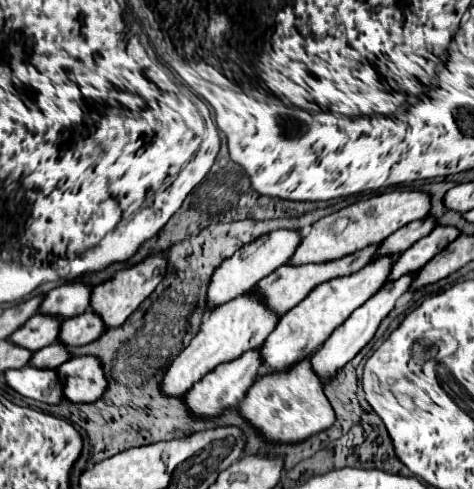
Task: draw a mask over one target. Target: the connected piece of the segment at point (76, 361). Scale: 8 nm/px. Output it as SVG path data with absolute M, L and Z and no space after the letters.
M74 357L56 367L64 381L64 397L70 403L92 403L106 389L106 377L96 357Z

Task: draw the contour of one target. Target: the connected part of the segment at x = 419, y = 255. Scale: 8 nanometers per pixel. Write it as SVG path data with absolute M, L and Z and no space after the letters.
M438 227L430 235L422 237L412 249L404 251L396 265L392 265L392 273L388 275L388 281L396 281L404 275L416 273L420 267L424 267L434 255L438 255L448 243L452 243L458 237L458 229L454 227Z

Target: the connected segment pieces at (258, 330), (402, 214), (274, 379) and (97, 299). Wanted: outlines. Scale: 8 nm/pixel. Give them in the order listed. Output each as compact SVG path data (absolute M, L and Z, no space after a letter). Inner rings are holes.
M252 291L244 293L244 297L236 297L234 301L216 307L216 311L208 315L208 321L204 319L200 323L200 329L196 337L192 337L190 345L186 345L166 367L160 381L160 393L164 397L182 397L196 381L200 381L220 363L234 361L242 353L260 347L262 341L272 333L276 323L278 323L276 313L264 307L258 299L254 299Z
M407 189L392 190L384 195L376 195L364 201L358 201L354 205L344 207L338 213L332 213L320 221L316 221L310 229L310 233L300 241L300 247L296 247L296 253L288 259L288 265L308 265L308 263L326 263L326 261L336 261L340 257L352 255L368 245L376 245L384 241L388 235L394 231L402 229L404 225L424 219L430 209L430 195L422 191L410 191ZM340 217L346 217L348 223L340 233L334 233L330 227L336 223Z
M308 359L288 369L288 373L270 373L256 379L238 405L238 415L268 443L300 443L318 431L332 427L334 421L334 411L324 395L320 379L312 373Z
M160 253L160 255L154 255L154 257L148 257L146 261L130 267L130 269L122 269L116 273L114 279L106 281L106 283L100 283L92 289L92 297L90 297L90 311L96 313L102 321L104 321L104 327L106 329L112 329L112 327L118 327L124 323L124 319L128 319L128 315L132 311L138 309L138 305L156 289L156 285L162 281L164 277L164 271L166 271L166 253Z

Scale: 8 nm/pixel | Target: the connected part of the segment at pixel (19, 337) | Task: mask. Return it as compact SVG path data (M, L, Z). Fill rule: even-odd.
M34 315L20 329L16 329L16 333L12 333L12 337L8 337L8 341L22 345L28 351L38 351L56 341L60 323L62 321L58 317Z

